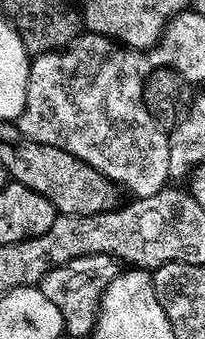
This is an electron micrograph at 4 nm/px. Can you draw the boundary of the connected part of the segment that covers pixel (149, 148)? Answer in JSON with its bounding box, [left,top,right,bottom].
[16,34,170,197]

